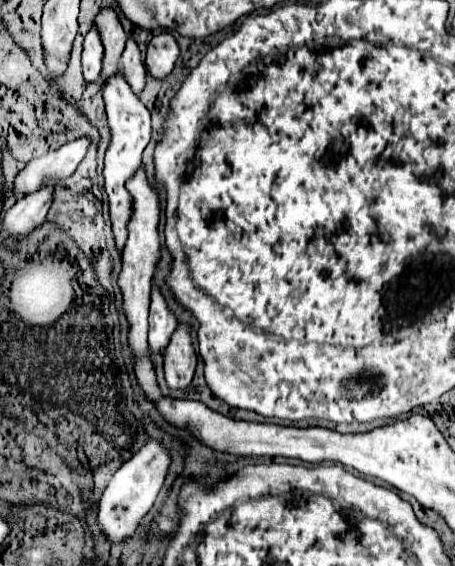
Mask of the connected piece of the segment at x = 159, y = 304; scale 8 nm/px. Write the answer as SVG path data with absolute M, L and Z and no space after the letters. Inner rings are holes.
M153 289L151 315L149 315L149 347L157 353L163 353L175 329L177 329L177 321L173 313L167 309L167 303L161 297L161 293Z

